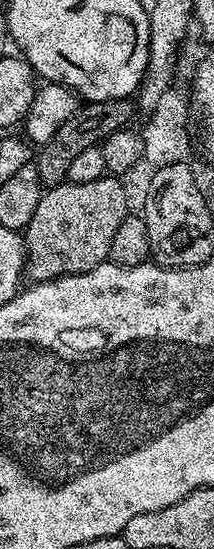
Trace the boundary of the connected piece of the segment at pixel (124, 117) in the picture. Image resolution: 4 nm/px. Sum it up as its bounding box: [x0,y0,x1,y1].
[36,98,134,187]

